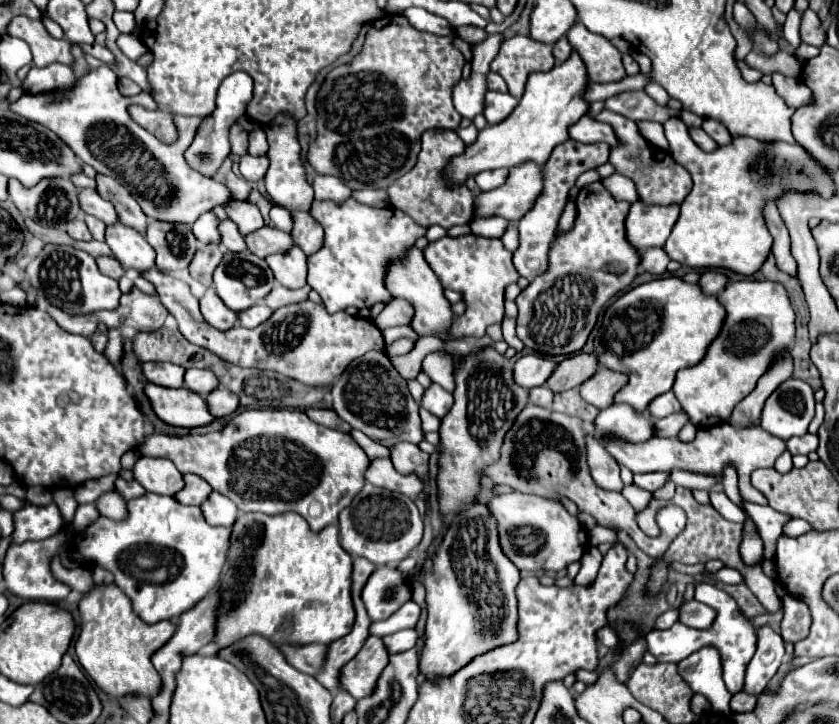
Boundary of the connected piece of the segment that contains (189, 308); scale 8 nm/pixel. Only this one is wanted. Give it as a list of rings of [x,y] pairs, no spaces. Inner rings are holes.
[[[153,267],[149,271],[141,271],[141,277],[145,277],[155,285],[163,307],[175,317],[179,331],[187,341],[205,347],[215,355],[219,355],[221,359],[241,367],[277,371],[305,385],[327,387],[333,383],[335,377],[339,377],[345,371],[345,367],[353,359],[365,355],[371,349],[375,351],[385,349],[383,335],[373,325],[371,319],[353,317],[345,311],[331,315],[327,313],[323,303],[313,303],[309,299],[279,307],[277,311],[273,311],[271,319],[267,319],[255,329],[231,327],[229,331],[217,331],[215,327],[209,327],[209,323],[205,323],[199,311],[199,301],[191,295],[191,289],[185,281],[161,273]]]

